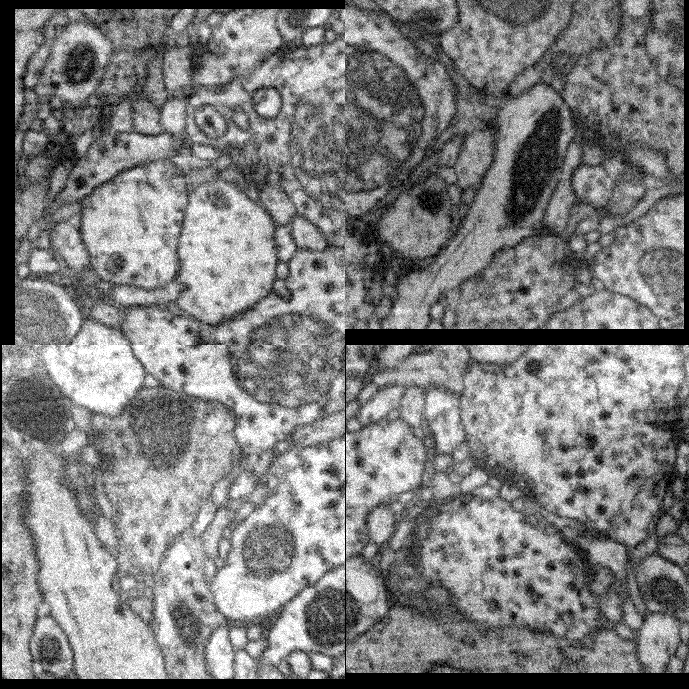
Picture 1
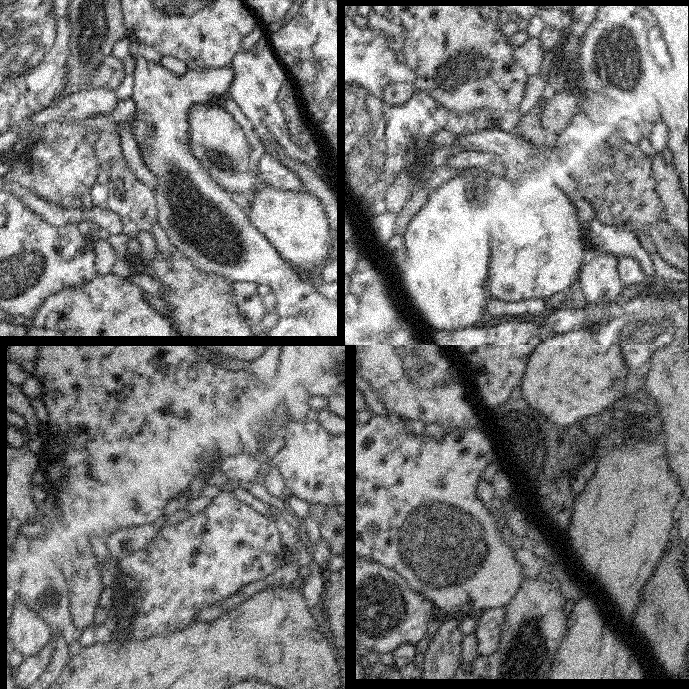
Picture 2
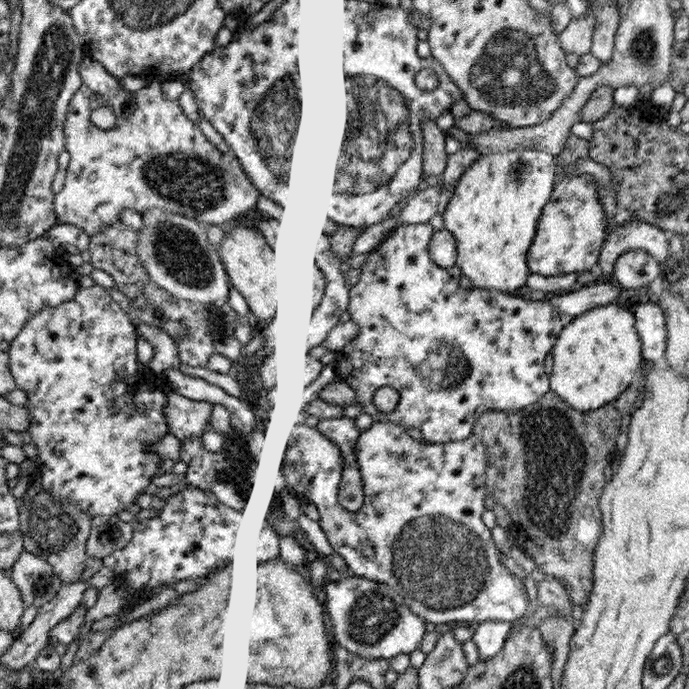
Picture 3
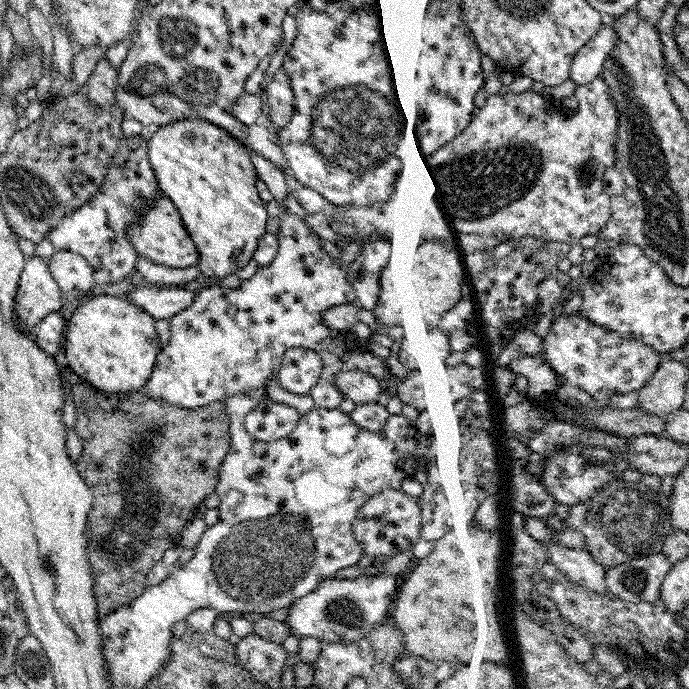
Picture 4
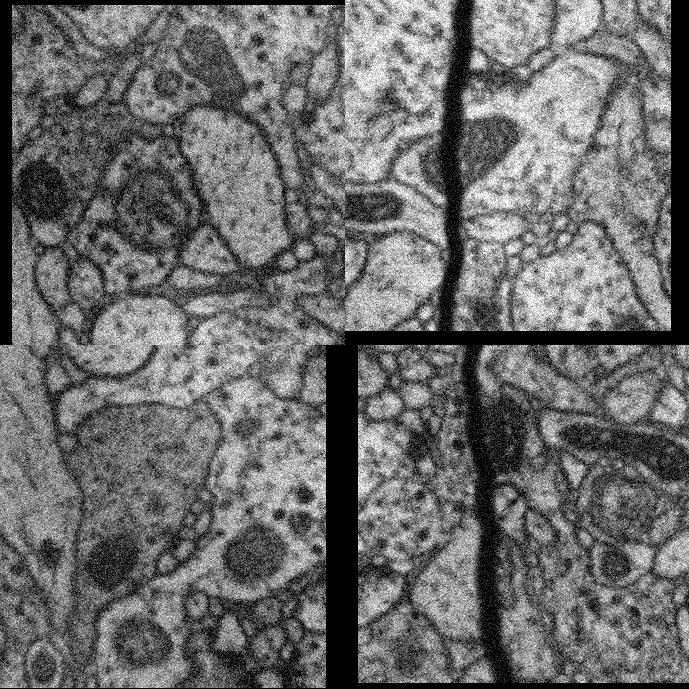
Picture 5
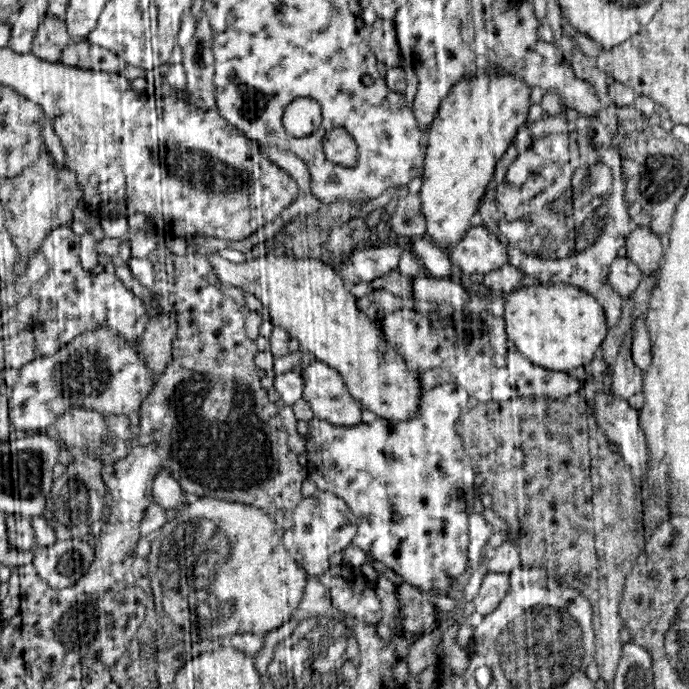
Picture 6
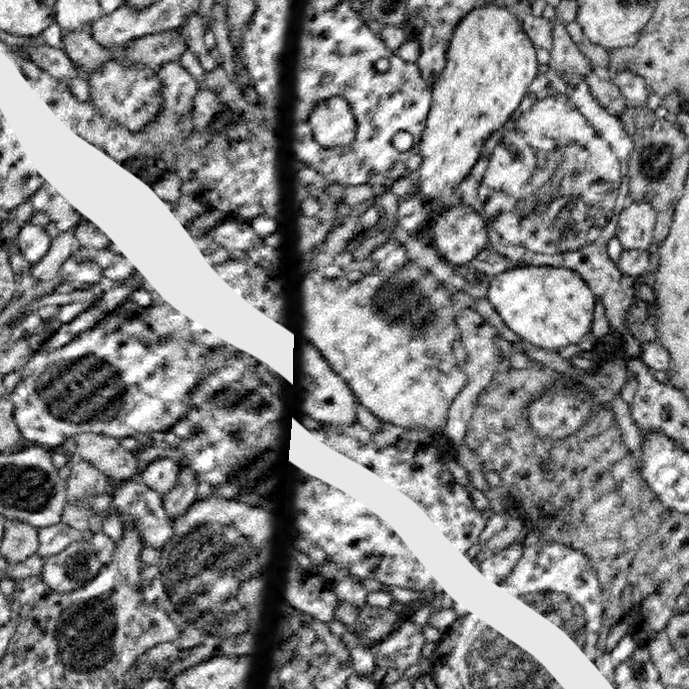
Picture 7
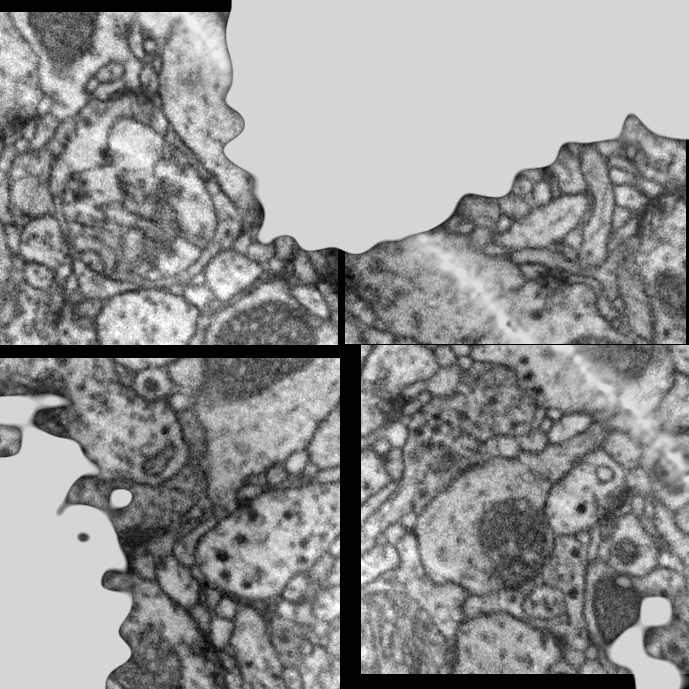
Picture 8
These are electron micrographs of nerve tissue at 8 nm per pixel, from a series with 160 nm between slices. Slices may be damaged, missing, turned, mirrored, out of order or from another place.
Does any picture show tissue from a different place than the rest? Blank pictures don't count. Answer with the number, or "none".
none

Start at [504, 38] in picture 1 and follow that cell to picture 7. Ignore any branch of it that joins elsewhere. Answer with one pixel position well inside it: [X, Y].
[123, 24]

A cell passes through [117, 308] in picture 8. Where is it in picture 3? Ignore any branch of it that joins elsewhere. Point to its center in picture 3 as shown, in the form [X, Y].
[595, 357]

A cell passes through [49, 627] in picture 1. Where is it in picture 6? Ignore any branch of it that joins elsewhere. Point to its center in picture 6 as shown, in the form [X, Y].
[631, 684]

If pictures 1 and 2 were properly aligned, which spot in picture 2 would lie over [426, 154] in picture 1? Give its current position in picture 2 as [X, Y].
[272, 145]

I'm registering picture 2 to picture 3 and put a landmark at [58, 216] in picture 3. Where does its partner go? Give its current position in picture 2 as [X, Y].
[94, 197]

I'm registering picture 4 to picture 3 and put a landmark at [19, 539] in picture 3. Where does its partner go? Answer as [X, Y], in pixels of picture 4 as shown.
[665, 543]

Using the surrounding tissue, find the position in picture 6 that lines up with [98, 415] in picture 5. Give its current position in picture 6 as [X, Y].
[581, 417]

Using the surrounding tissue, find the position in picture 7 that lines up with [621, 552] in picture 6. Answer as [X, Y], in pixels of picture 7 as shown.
[624, 536]

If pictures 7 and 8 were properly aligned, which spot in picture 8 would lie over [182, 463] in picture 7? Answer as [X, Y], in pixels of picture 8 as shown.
[540, 441]

